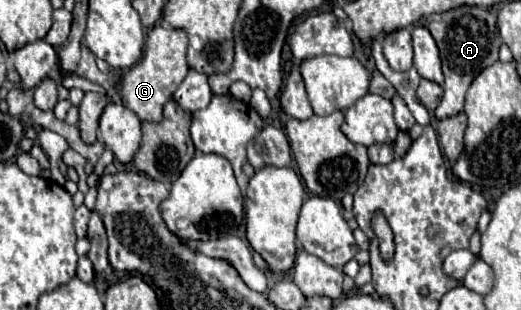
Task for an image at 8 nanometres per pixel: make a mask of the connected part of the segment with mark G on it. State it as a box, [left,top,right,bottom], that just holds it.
[122,25,188,121]

